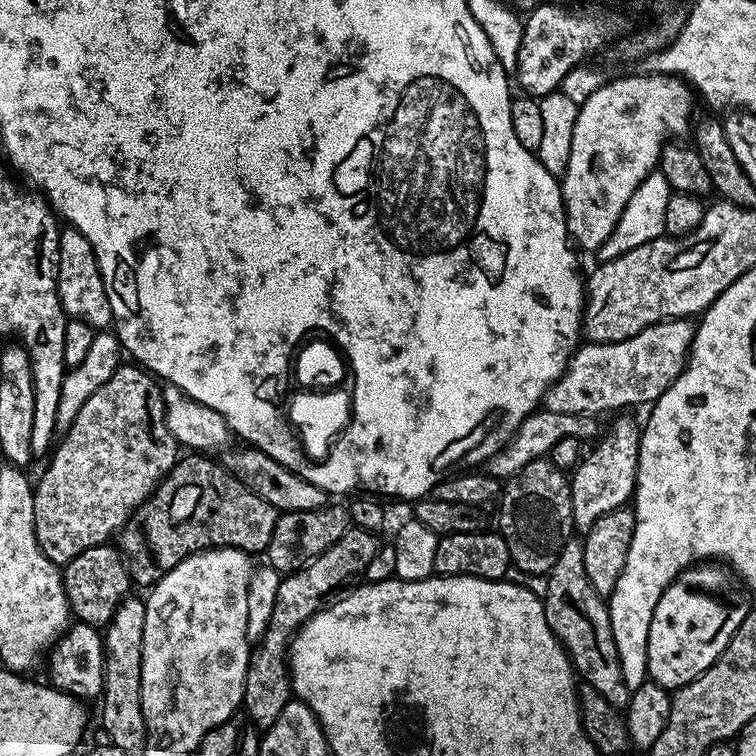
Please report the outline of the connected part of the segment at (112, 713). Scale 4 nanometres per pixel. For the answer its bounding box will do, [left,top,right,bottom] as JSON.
[100,598,146,754]

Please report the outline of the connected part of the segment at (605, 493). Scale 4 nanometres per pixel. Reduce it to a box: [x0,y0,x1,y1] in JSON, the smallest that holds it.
[570,414,641,530]

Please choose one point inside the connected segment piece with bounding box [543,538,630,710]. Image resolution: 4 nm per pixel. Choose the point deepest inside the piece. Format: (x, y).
(578, 616)

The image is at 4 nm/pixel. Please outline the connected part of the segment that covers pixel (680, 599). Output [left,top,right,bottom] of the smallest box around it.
[648,562,750,690]

